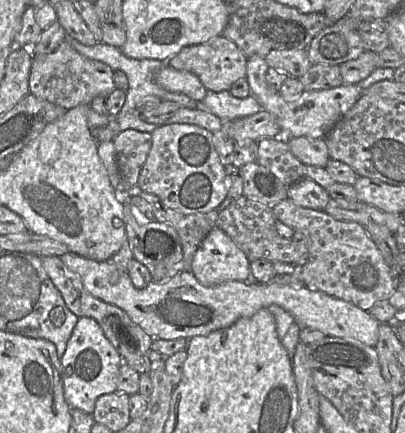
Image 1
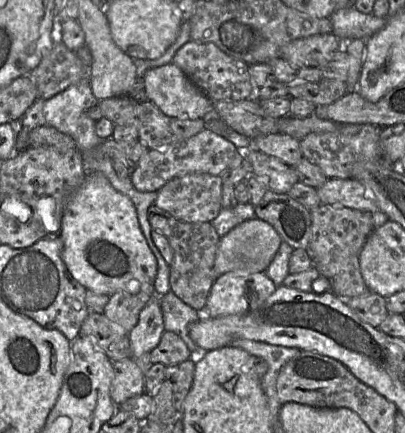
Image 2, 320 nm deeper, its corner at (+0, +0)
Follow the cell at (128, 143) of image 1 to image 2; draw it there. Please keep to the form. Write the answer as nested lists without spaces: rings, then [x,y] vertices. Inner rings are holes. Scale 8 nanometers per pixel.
[[[204,128],[196,135],[165,151],[148,149],[131,171],[130,179],[140,192],[157,192],[171,179],[190,173],[221,175],[229,168],[236,168],[244,162],[244,153],[225,137]]]

